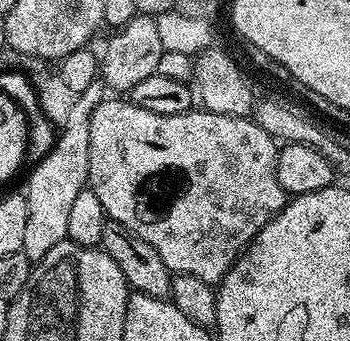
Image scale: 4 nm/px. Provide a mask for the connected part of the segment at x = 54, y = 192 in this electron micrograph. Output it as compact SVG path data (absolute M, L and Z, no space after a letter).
M100 78L94 79L71 104L70 113L60 126L62 135L54 147L38 162L38 167L26 178L24 193L28 204L28 225L24 231L22 252L31 263L39 262L56 244L67 241L68 219L72 204L90 180L90 120L97 104L106 97L108 87Z

